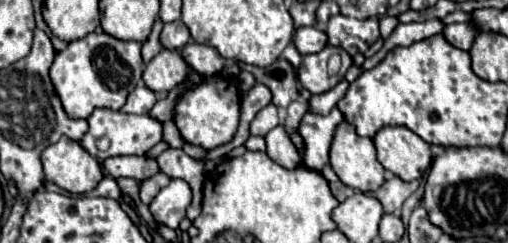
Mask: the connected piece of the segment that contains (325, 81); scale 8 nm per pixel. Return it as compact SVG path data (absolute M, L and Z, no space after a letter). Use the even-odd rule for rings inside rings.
M327 45L323 51L303 57L301 67L297 69L297 77L299 77L301 85L309 93L325 93L325 91L333 89L343 79L343 75L347 73L349 67L351 67L351 57L343 49ZM333 53L339 53L341 59L343 59L343 65L341 65L341 69L339 69L337 75L329 75L327 73L327 61L329 61L329 57Z

